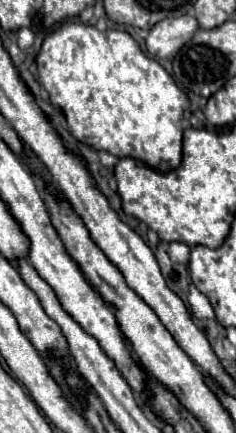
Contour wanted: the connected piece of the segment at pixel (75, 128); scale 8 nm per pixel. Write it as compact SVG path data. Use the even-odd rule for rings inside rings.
M64 23L62 27L58 27L54 33L50 33L44 43L42 43L42 49L36 57L36 63L38 63L38 80L42 83L42 87L48 91L50 95L50 103L58 109L62 109L62 113L66 115L66 123L68 123L68 131L80 141L80 143L86 143L90 147L94 147L96 151L104 149L116 157L132 157L132 159L138 159L138 161L144 161L148 167L156 169L156 171L162 171L162 173L168 173L168 171L174 171L180 161L182 161L182 113L184 109L190 105L188 101L188 95L174 83L174 79L166 73L166 69L146 57L142 53L142 49L138 47L138 43L126 33L126 31L116 31L116 29L108 29L108 31L98 31L96 27L92 25L84 25L84 23Z

